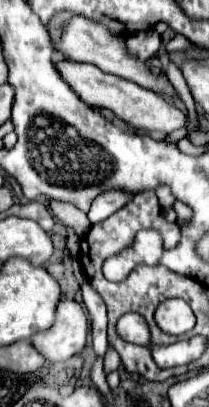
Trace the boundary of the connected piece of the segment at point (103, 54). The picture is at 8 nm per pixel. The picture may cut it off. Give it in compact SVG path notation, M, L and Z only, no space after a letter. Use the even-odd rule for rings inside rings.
M73 17L73 19L67 23L61 41L59 41L59 43L53 41L53 45L55 45L55 49L57 49L59 53L69 55L73 61L93 63L93 65L101 67L105 73L113 73L113 75L117 75L117 77L123 77L123 79L127 79L127 81L133 81L133 83L137 83L137 85L141 85L141 87L145 87L145 89L151 89L151 91L155 91L155 93L159 93L159 95L165 95L165 97L171 97L171 99L179 99L179 93L173 89L173 85L169 83L169 79L167 79L163 73L159 73L159 75L151 73L141 59L137 59L135 55L131 55L131 53L127 51L127 43L125 43L125 41L127 41L125 35L109 31L109 29L107 29L103 23L99 23L99 21L93 21L93 19L87 19L87 17Z

